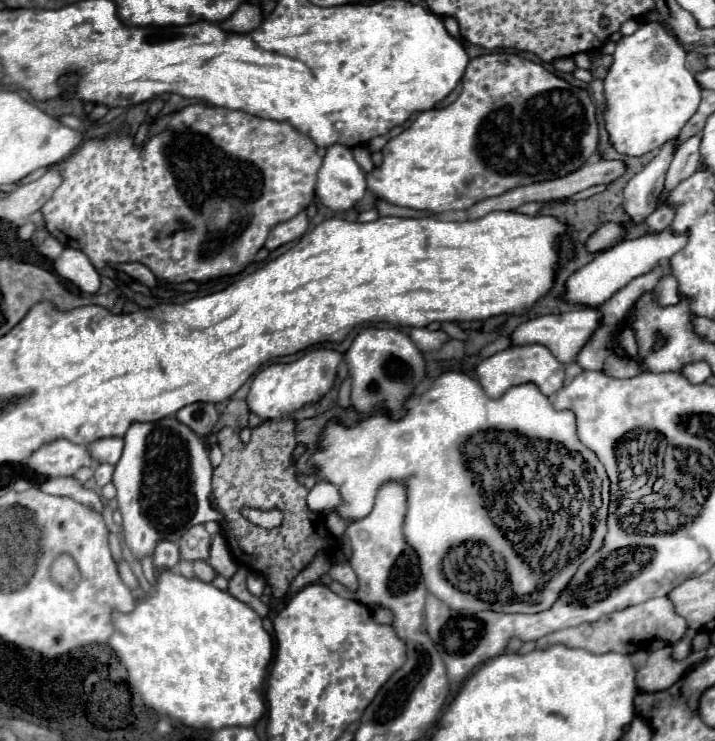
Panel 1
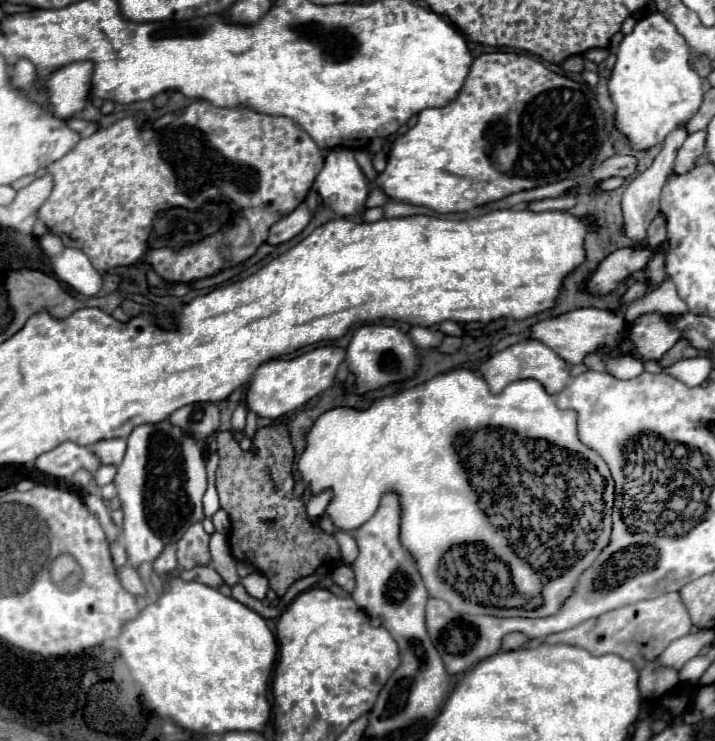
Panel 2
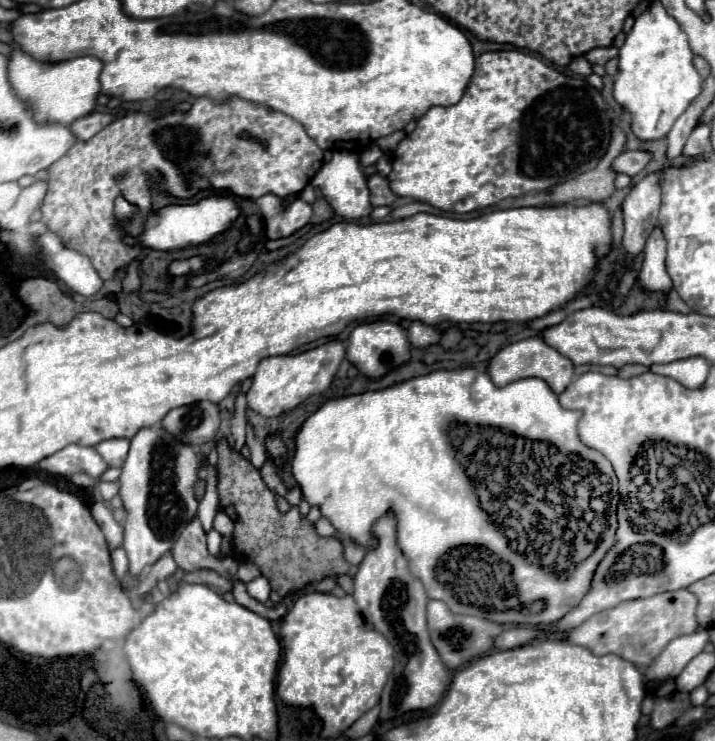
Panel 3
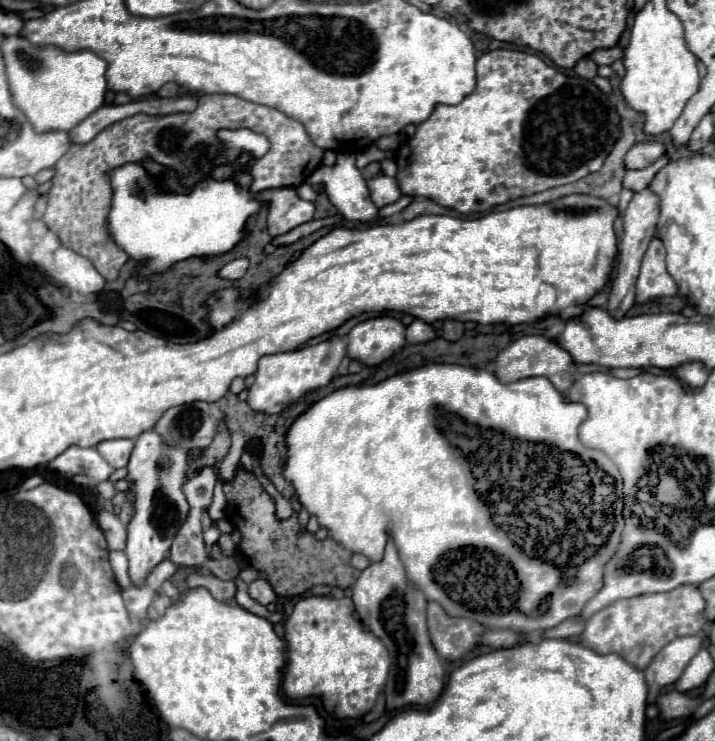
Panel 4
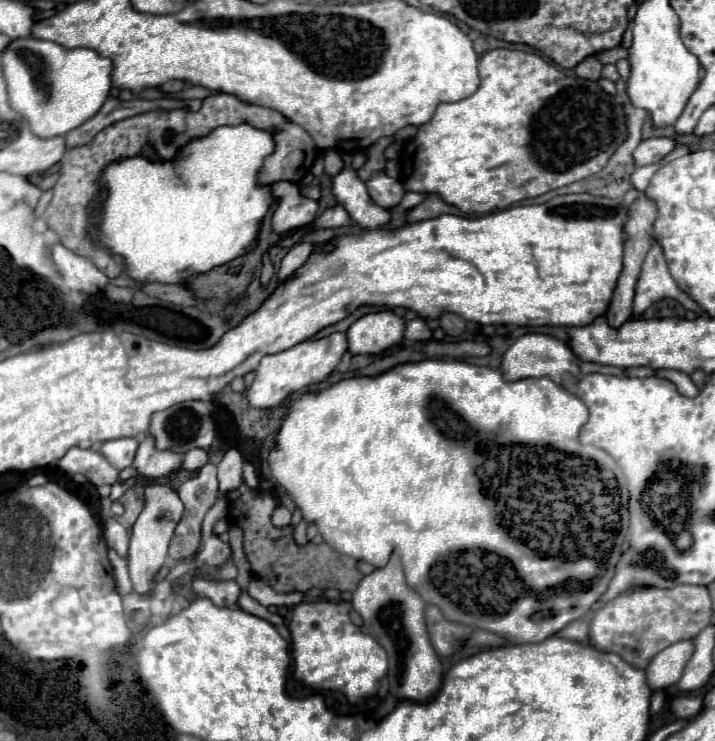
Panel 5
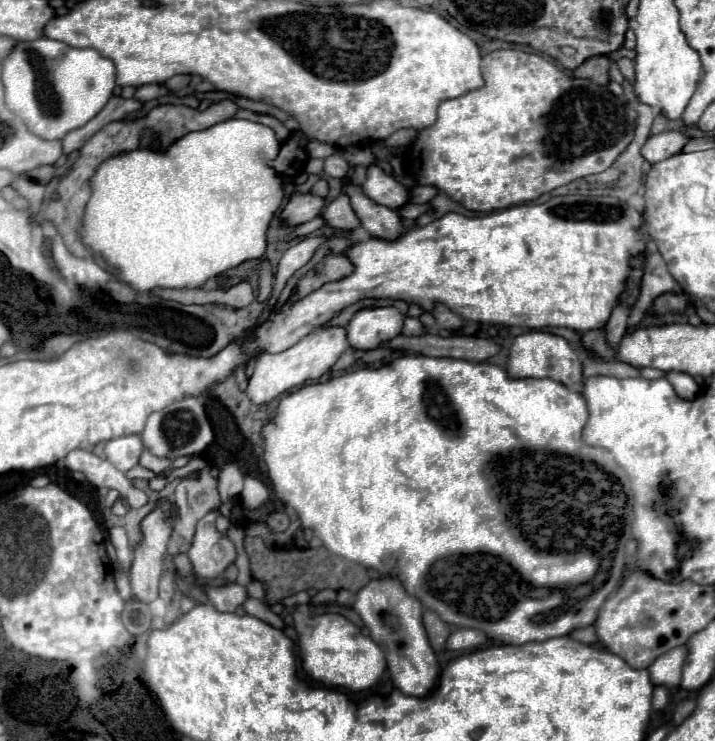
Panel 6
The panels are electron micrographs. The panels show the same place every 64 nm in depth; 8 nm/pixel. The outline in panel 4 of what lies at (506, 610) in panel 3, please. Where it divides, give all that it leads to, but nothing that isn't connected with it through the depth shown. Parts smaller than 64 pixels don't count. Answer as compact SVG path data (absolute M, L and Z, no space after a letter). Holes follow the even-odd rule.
M428 364L414 372L392 376L374 386L340 388L340 390L328 394L326 398L322 398L320 402L312 404L290 426L290 430L286 434L288 460L284 466L284 476L296 488L296 496L298 496L300 504L310 514L318 516L320 526L330 532L330 538L340 542L352 554L364 554L372 562L380 560L386 538L388 538L388 530L390 530L390 538L396 542L396 548L402 554L410 580L414 580L422 588L422 592L426 594L426 600L440 602L450 616L472 618L472 620L478 620L480 624L484 624L486 628L510 628L516 632L524 632L528 636L528 642L540 642L540 634L544 628L558 626L566 618L578 616L580 610L584 608L584 604L602 588L604 564L618 550L620 534L624 528L622 476L620 476L618 468L614 466L614 462L604 452L592 450L582 444L578 430L580 430L580 424L584 418L586 418L586 408L582 404L566 404L562 394L550 384L548 378L524 378L524 380L518 380L512 384L500 384L494 374L484 372L484 370L464 368L464 366L456 366L456 364ZM446 420L466 420L466 424L474 424L474 426L482 426L482 428L466 428L466 424L462 424L462 428L458 428L458 440L454 446L454 444L450 444L450 440L446 440L446 432L438 432L438 428L446 428ZM604 536L606 536L606 544L610 548L610 556L594 554L598 548L590 548L592 544L602 546Z

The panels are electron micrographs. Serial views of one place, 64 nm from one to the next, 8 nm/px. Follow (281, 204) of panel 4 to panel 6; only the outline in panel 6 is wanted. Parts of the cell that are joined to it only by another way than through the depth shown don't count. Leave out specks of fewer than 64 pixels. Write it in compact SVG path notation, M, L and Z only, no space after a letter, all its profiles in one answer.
M294 192L288 204L284 206L280 220L284 226L298 226L298 224L304 224L316 218L322 212L322 206L324 206L324 200L318 196Z

